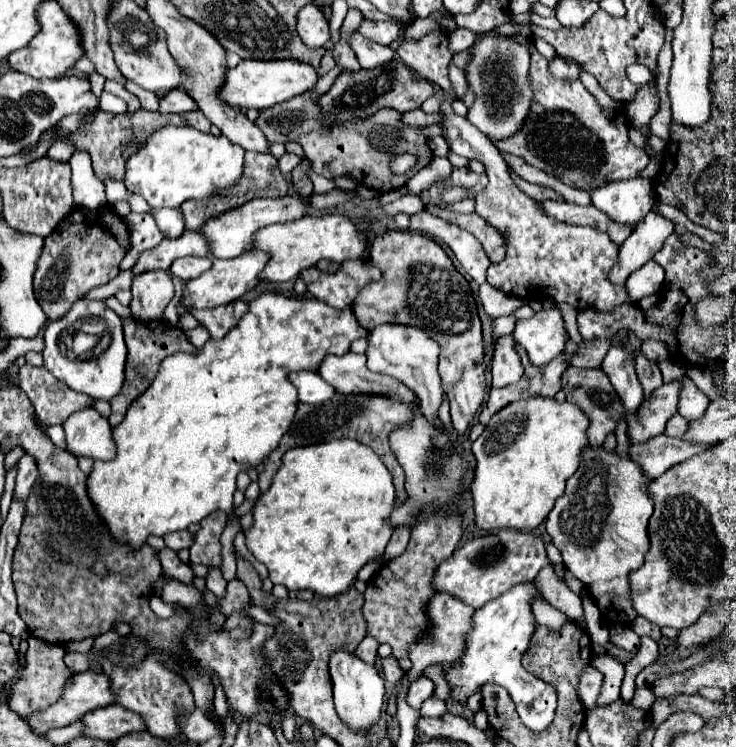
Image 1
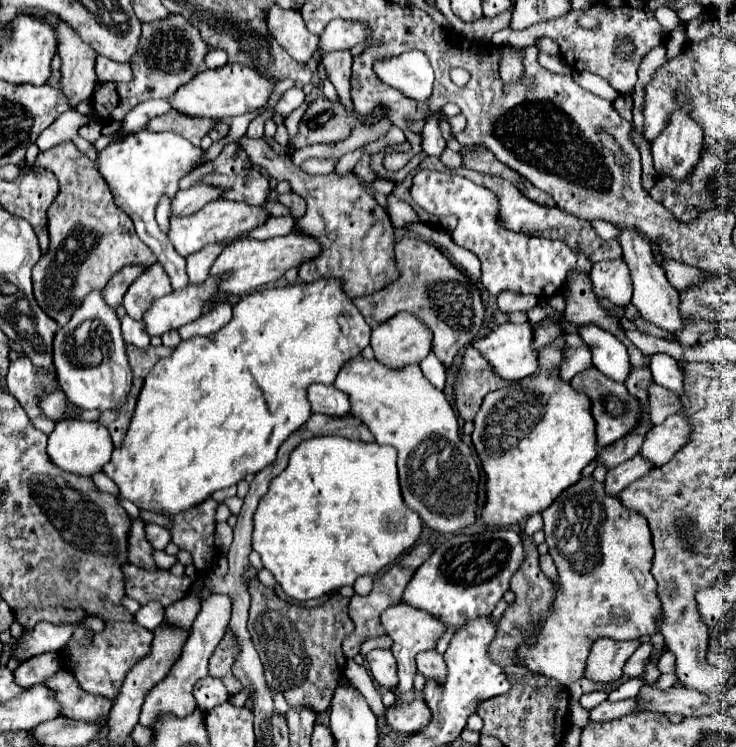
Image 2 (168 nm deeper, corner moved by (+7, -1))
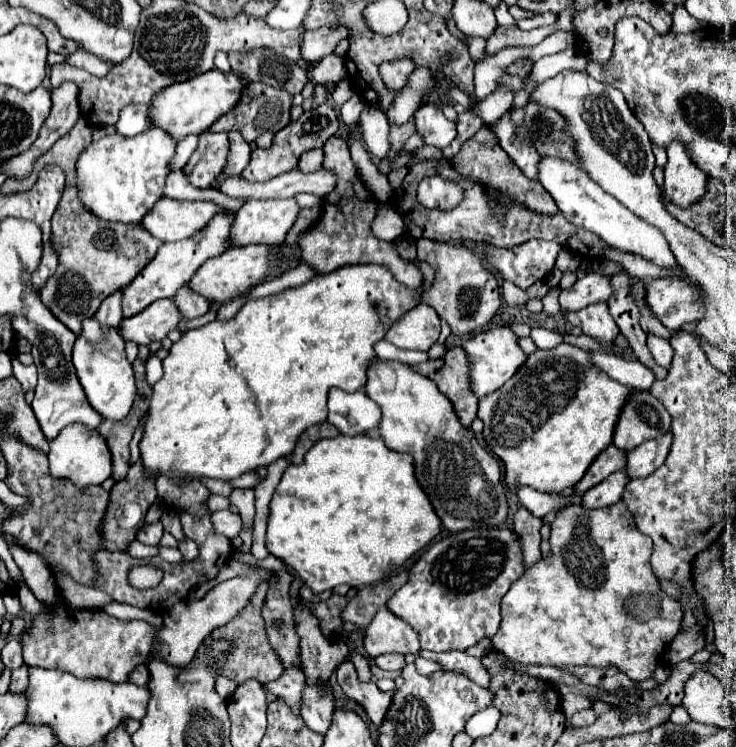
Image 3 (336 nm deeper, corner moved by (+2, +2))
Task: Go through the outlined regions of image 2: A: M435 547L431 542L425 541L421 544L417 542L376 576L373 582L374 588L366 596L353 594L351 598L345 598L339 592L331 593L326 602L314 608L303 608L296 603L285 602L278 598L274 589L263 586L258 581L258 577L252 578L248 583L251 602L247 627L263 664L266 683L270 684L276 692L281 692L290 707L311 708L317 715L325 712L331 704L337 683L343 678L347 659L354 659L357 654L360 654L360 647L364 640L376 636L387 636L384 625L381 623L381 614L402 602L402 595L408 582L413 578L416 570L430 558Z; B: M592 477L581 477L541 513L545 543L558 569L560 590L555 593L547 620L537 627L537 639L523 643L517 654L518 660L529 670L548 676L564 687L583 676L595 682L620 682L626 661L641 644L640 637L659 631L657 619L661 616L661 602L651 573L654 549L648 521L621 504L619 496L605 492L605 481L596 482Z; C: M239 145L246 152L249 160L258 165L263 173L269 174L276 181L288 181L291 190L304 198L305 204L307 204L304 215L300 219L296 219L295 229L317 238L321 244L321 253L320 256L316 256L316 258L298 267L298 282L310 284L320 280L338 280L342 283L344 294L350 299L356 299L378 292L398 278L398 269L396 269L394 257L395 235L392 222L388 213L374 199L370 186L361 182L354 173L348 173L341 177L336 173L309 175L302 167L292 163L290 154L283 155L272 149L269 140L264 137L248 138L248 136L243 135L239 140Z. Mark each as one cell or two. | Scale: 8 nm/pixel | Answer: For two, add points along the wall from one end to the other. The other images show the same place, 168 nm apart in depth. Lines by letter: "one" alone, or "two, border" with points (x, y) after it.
A: two, border (349, 598), (348, 616), (353, 623), (353, 629), (342, 643), (343, 654), (347, 658)
B: two, border (639, 639), (616, 640), (612, 637), (598, 638), (591, 645), (586, 658), (585, 675)
C: one

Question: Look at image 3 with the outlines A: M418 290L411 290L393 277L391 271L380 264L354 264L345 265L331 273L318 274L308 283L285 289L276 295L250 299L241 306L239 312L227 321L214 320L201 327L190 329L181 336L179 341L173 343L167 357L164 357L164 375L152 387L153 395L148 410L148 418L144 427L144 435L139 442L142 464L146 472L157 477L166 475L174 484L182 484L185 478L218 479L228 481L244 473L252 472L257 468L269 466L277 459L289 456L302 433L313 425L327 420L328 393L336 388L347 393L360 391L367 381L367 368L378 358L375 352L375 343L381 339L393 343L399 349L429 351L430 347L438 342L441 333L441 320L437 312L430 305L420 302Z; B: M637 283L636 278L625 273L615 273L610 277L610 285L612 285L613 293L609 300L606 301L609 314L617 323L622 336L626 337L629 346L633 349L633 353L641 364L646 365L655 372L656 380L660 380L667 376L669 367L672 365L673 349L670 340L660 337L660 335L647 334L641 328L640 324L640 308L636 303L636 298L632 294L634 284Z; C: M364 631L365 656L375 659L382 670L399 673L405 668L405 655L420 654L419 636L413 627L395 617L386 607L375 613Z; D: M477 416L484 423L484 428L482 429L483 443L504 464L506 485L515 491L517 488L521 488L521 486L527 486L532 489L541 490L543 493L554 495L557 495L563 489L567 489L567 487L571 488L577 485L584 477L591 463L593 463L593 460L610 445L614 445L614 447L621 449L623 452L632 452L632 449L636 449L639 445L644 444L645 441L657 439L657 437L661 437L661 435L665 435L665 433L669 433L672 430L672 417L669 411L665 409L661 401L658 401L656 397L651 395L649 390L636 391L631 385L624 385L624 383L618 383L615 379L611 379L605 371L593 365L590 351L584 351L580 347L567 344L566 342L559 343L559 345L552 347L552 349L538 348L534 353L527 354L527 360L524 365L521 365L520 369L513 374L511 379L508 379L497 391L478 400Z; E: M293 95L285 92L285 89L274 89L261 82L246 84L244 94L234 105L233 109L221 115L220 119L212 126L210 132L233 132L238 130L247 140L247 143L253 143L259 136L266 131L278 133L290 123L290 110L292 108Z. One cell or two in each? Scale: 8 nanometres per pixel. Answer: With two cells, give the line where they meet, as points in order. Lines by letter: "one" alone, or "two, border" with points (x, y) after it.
A: two, border (419, 301), (386, 331), (384, 338)
B: two, border (648, 334), (645, 344), (650, 355), (667, 370)
C: two, border (404, 656), (399, 652), (390, 651), (379, 654), (374, 658)
D: two, border (637, 391), (620, 410), (614, 426), (612, 444)
E: one

